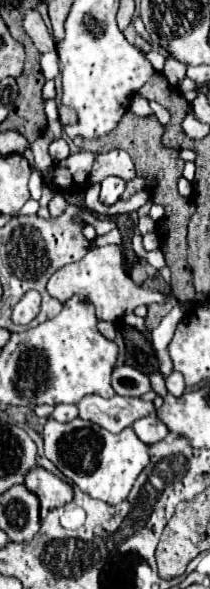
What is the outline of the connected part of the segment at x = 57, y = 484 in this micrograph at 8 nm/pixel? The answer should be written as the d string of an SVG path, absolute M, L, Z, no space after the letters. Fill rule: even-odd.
M39 466L33 468L25 476L25 488L31 490L39 498L41 508L45 508L45 510L59 508L73 498L73 490L65 480L57 478L55 474L51 474Z

